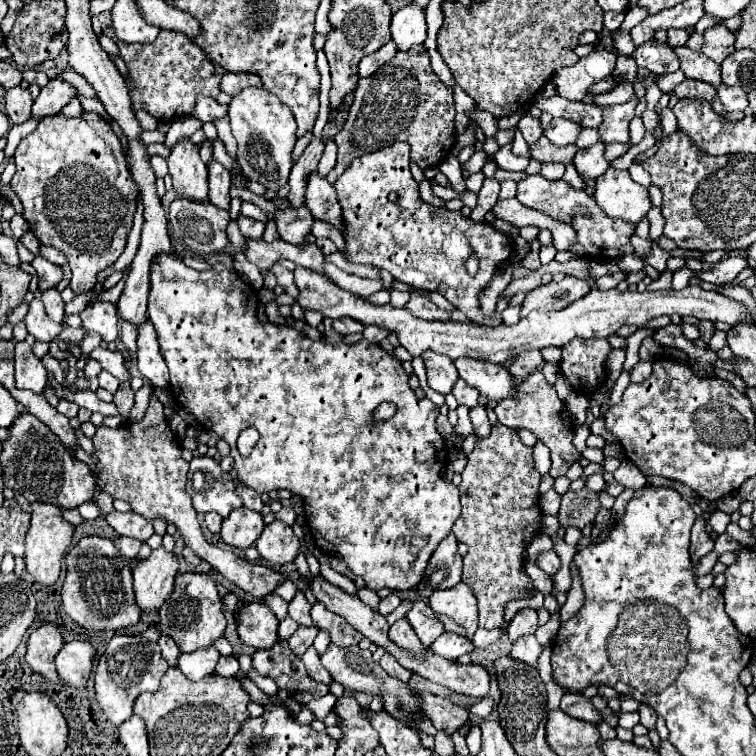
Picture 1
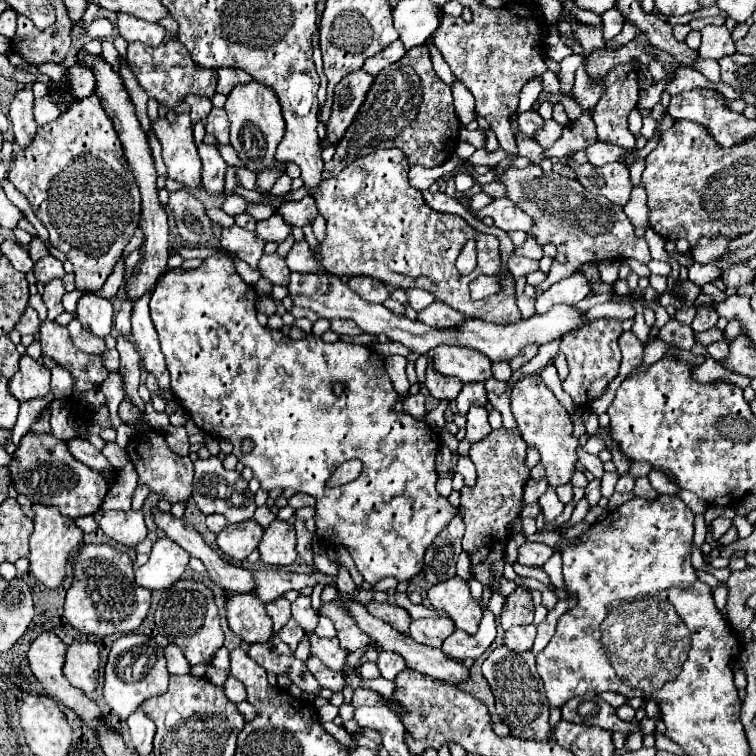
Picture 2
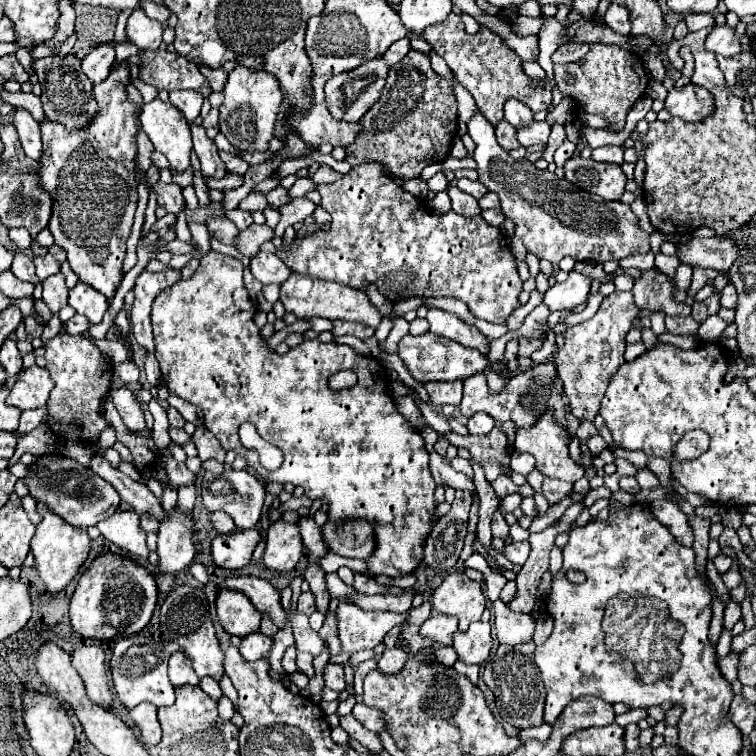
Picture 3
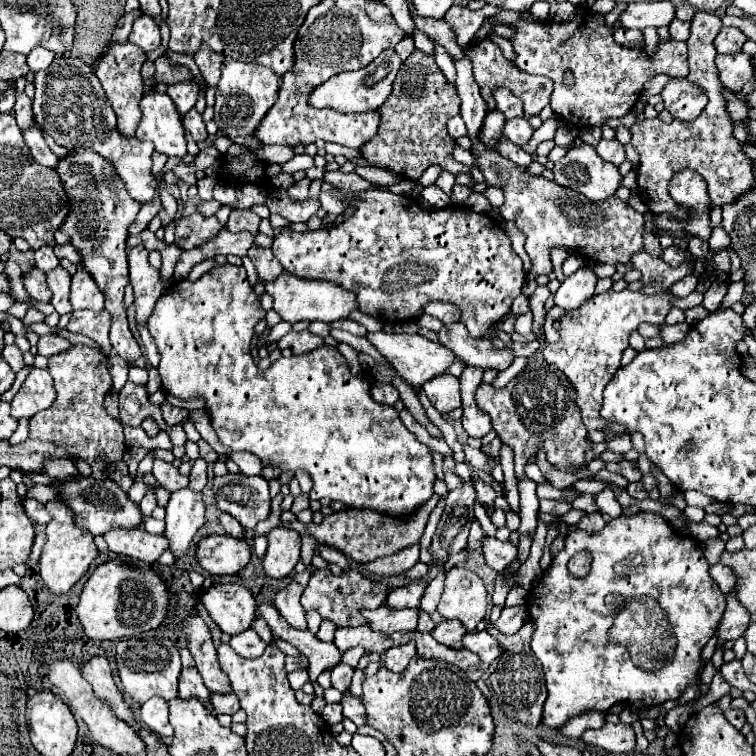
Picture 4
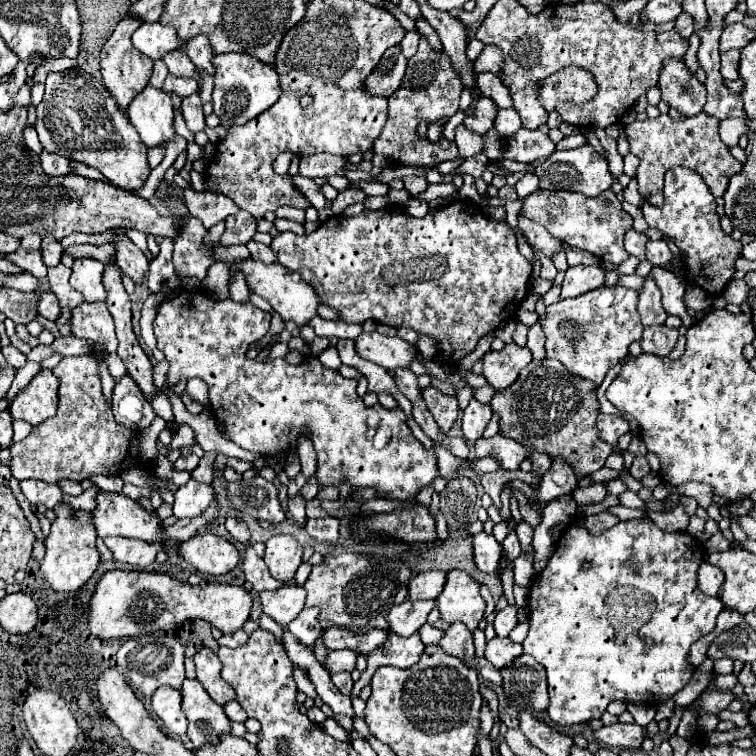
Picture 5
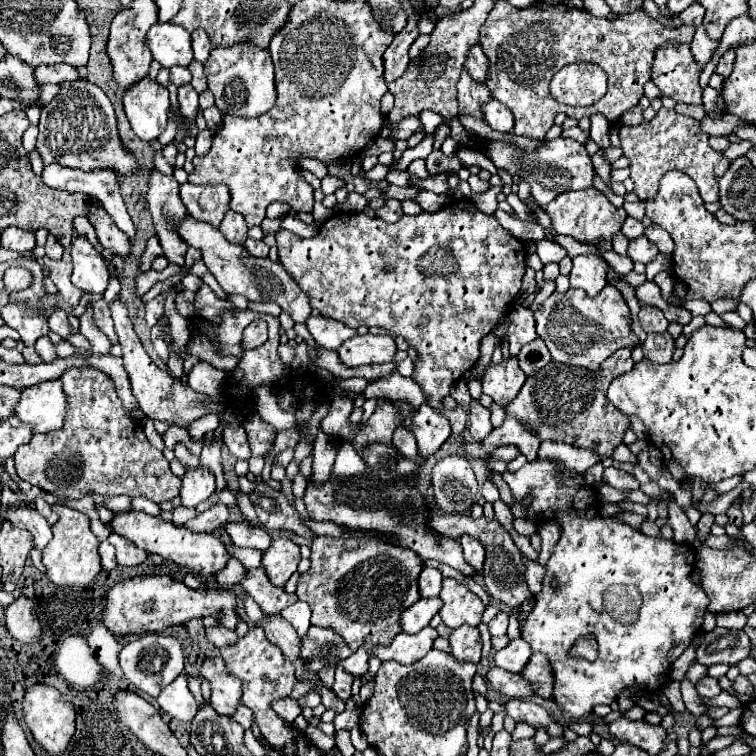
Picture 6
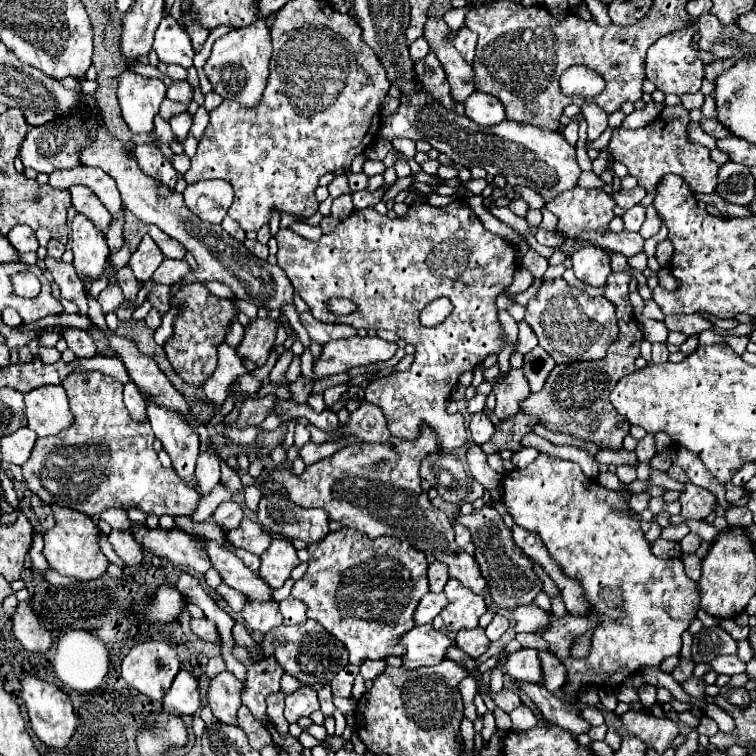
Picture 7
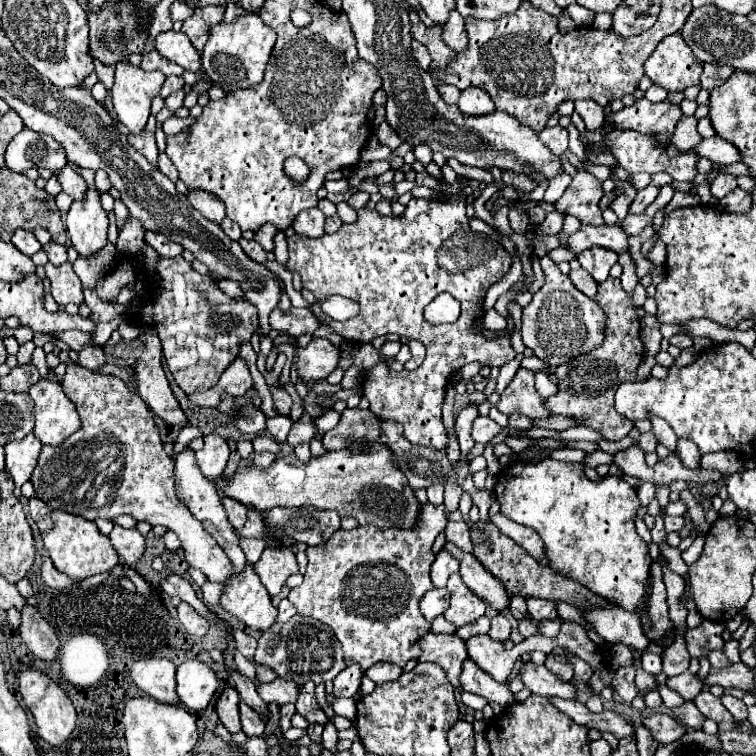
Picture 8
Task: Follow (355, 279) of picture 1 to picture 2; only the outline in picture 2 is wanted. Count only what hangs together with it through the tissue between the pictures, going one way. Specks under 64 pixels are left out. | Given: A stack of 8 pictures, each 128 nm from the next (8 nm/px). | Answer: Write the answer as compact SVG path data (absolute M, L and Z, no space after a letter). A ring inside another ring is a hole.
M306 240L295 242L285 257L286 264L294 272L316 272L316 260ZM356 276L356 280L348 280L348 286L358 292L364 300L370 300L370 302L386 302L390 298L390 290L378 282L378 280L372 280L372 278L364 278L364 276Z

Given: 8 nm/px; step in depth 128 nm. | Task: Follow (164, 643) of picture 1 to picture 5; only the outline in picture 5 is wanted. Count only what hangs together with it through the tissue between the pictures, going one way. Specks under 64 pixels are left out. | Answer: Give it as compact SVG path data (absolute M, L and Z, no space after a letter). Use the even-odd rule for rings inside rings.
M184 680L182 684L182 708L188 716L188 738L192 742L192 750L218 742L224 734L230 734L230 720L224 714L224 708L212 704L212 698L204 688L200 688L198 680Z

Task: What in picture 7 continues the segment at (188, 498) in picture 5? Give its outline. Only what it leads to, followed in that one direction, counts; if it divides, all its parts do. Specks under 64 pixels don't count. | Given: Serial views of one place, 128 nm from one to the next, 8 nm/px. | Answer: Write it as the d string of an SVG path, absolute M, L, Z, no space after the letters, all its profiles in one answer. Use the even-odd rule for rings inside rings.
M208 448L198 456L196 464L196 484L200 484L200 492L210 494L212 488L220 482L220 458L216 448Z

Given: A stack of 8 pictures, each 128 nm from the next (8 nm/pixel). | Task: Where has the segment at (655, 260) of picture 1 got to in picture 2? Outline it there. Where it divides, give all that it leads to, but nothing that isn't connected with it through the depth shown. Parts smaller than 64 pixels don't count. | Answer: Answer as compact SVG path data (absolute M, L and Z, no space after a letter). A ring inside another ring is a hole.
M528 164L522 170L516 166L494 166L492 170L498 174L498 182L506 186L506 198L534 220L534 226L528 230L528 234L532 234L540 246L554 244L556 250L567 258L564 264L553 262L548 277L536 286L535 299L553 283L571 276L580 268L580 264L624 258L636 258L648 264L652 260L646 240L634 234L634 226L630 224L624 210L618 204L608 202L606 198L590 196L580 186L580 182L562 178L552 172L544 174L536 164Z

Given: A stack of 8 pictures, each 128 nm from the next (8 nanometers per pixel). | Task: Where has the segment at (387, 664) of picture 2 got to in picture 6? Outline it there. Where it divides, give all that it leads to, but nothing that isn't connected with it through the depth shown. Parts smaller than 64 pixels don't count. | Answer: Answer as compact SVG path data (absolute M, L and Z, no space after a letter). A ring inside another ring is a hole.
M432 626L422 628L418 634L406 634L400 632L390 646L384 648L374 648L372 656L378 656L382 662L386 660L396 660L404 666L410 666L418 660L422 660L422 656L432 648L434 640L438 638L438 632ZM352 698L346 701L346 709L344 713L337 714L333 724L335 726L335 733L339 730L352 730L355 726L359 725L359 712L355 706L355 702Z

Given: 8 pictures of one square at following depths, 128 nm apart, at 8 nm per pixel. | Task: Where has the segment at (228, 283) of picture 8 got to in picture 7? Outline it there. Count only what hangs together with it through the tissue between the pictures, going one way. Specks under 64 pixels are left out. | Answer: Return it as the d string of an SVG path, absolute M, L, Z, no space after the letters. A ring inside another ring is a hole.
M204 282L204 286L218 298L234 298L234 292L230 288L226 288L224 284L220 282Z

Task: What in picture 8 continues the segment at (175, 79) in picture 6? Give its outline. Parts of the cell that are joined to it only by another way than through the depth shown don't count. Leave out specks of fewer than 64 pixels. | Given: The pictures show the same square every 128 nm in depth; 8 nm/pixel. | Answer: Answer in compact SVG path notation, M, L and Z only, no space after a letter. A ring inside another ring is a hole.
M158 50L146 52L144 58L142 58L142 64L140 64L140 66L142 66L144 70L160 70L160 72L164 72L166 76L170 76L170 74L174 74L174 76L182 76L182 72L184 72L184 68L180 68L178 64L174 64L174 62L166 60L164 56L160 56Z

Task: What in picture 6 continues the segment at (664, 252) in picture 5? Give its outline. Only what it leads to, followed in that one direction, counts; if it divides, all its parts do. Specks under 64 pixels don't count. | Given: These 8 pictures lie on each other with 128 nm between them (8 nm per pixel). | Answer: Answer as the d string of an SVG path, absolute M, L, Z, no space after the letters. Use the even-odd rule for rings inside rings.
M638 236L636 240L630 240L630 244L628 244L628 256L634 262L648 264L656 254L658 254L658 248L646 236Z

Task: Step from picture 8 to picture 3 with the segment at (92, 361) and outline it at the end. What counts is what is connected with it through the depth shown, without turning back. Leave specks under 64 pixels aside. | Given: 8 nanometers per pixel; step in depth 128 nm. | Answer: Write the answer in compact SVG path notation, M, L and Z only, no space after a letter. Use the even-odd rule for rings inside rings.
M16 254L14 256L14 262L12 262L12 274L24 282L32 282L34 286L40 284L40 278L36 276L34 272L34 264L32 264L32 258L24 256L24 254Z

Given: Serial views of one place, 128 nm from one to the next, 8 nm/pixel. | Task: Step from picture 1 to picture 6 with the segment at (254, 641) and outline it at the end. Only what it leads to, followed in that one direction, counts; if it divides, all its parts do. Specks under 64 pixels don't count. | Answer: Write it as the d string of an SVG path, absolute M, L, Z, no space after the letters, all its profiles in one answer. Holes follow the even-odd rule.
M136 576L118 582L108 590L108 600L104 608L104 624L114 634L144 634L162 632L168 626L184 624L192 618L214 616L226 628L234 630L238 622L236 614L236 594L216 588L216 590L192 590L184 582L176 582L170 576Z

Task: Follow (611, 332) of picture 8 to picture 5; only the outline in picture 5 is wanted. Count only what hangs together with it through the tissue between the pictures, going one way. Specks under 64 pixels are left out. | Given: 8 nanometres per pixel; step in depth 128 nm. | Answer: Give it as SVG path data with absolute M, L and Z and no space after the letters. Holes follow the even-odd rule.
M544 358L544 360L532 360L520 374L520 378L506 390L496 392L490 406L496 414L500 414L500 432L528 448L534 448L536 452L544 452L552 458L564 458L566 462L572 464L574 472L582 478L586 474L592 474L600 470L606 462L606 458L612 454L612 446L600 440L598 428L596 428L596 418L600 414L600 404L596 398L598 386L570 374L558 360Z

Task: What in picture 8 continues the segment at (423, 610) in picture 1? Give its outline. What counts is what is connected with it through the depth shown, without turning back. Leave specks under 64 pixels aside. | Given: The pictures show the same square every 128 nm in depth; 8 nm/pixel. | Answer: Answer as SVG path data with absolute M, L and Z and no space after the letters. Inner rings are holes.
M472 636L466 640L466 646L468 656L496 682L506 682L516 662L524 654L520 644L516 644L512 650L506 650L502 642L496 642L490 636Z

